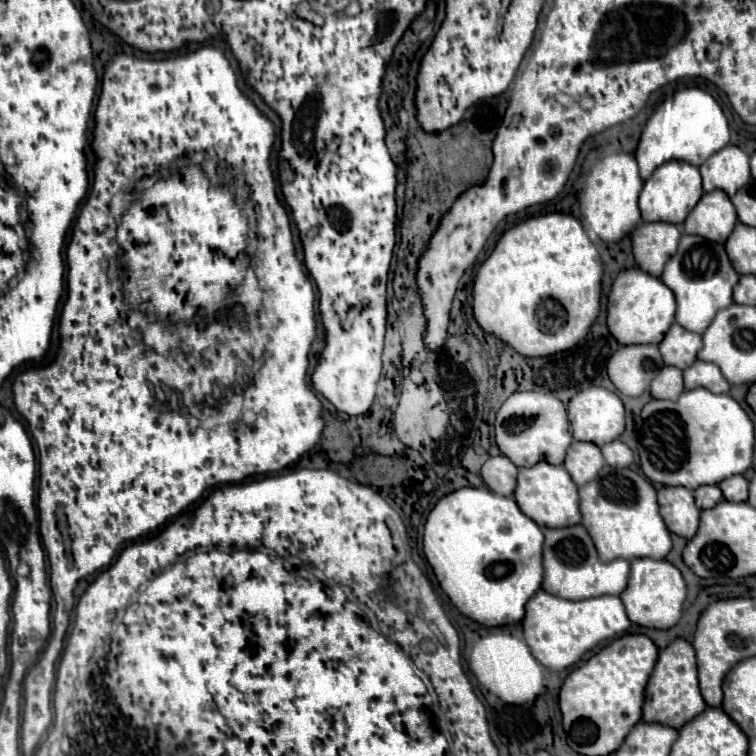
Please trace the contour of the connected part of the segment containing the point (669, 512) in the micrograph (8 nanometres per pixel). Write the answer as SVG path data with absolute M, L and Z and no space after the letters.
M682 486L674 488L660 488L658 490L658 504L660 516L664 518L670 532L692 538L698 530L700 510L694 504L694 492Z

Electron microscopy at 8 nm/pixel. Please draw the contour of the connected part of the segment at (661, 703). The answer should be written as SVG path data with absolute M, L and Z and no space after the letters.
M676 638L672 644L668 644L664 650L660 650L658 662L654 666L654 672L650 676L646 686L646 698L644 698L644 718L646 722L660 722L672 728L684 726L688 720L698 716L706 708L706 702L698 688L698 676L696 676L696 658L694 648L684 638Z

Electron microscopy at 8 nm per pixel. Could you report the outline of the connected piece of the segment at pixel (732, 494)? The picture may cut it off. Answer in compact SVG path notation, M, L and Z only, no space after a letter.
M730 476L720 484L724 492L724 500L730 502L744 502L748 500L748 480L744 476Z

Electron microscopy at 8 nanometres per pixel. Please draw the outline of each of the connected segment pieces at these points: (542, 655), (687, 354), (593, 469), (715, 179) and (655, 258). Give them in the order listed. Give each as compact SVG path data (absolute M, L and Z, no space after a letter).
M538 590L526 602L526 616L522 622L526 644L534 658L550 670L564 670L576 664L588 650L606 638L624 634L630 628L630 620L624 612L624 604L618 596L596 596L588 600L564 600Z
M672 324L670 332L666 332L664 340L660 342L660 352L664 358L664 364L676 366L676 368L688 368L694 364L698 350L702 348L702 336L696 332L684 330L680 324Z
M572 442L566 454L564 468L576 482L576 486L582 486L602 470L604 458L602 452L596 444L586 444L586 442Z
M726 146L718 150L706 164L700 166L704 190L712 192L714 188L722 188L728 196L734 196L742 184L750 182L750 164L748 156L738 146Z
M644 222L636 226L632 232L632 252L636 264L644 272L660 276L668 258L674 256L680 236L680 228L668 222Z

